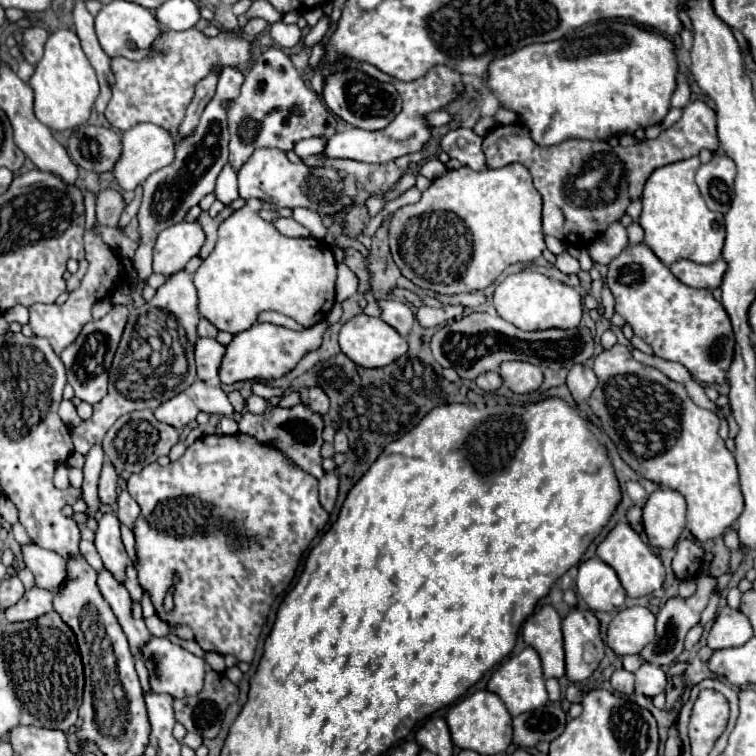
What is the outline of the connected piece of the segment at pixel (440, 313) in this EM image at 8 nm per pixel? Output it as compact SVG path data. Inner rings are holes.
M421 306L417 310L417 322L423 328L435 328L443 326L449 320L457 320L463 314L463 306L443 306L443 308L431 308L431 306Z

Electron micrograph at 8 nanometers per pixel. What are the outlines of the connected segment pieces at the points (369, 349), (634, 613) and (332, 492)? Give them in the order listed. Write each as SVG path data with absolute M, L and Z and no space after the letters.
M363 312L343 324L339 332L339 346L343 354L347 354L355 364L365 368L381 368L407 354L407 340L393 326L385 324L381 318L373 318Z
M645 606L619 610L607 628L607 644L617 656L637 654L655 636L655 614Z
M335 472L325 474L325 476L319 480L319 498L321 498L321 506L323 506L327 512L331 512L333 506L335 506L337 488L339 488L339 478L337 478Z

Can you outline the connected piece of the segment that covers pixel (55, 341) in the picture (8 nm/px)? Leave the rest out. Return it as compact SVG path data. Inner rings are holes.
M85 232L85 252L87 252L85 258L89 262L89 270L87 270L85 278L81 280L81 286L77 290L69 292L69 298L65 304L33 304L33 306L29 306L29 314L31 314L29 326L31 326L33 334L47 338L57 354L61 354L71 342L75 342L81 328L91 320L91 306L103 298L103 292L105 292L105 296L109 296L111 290L117 288L119 278L121 278L117 254L97 234Z

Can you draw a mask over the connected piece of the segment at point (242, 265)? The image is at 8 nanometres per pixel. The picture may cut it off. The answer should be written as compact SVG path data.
M251 198L241 210L237 210L219 226L219 238L213 252L203 260L203 264L193 274L193 282L199 292L199 306L197 306L199 316L209 320L217 330L225 330L229 334L239 334L249 330L257 322L257 316L263 310L281 312L297 320L305 328L309 328L321 322L335 304L337 268L329 246L313 238L281 236L271 222L265 222L257 214L261 204L263 204L261 200Z

